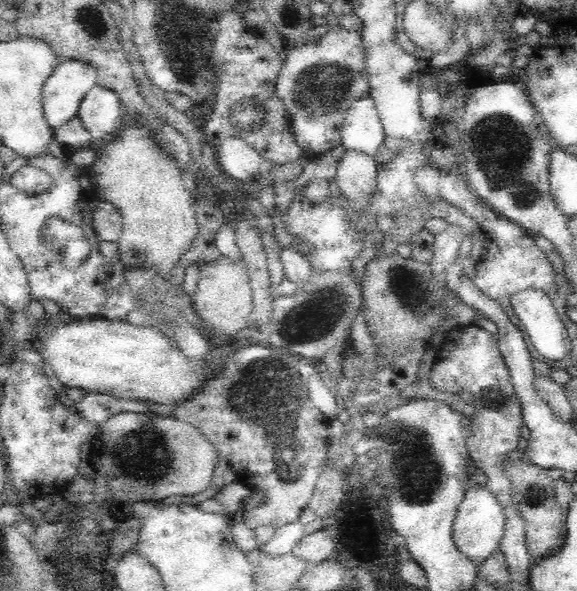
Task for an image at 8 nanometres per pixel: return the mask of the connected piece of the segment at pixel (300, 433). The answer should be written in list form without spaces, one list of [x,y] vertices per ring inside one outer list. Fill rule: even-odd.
[[[243,342],[243,346],[239,347],[239,350],[235,350],[234,353],[230,353],[227,358],[224,358],[219,364],[223,364],[225,368],[221,368],[221,372],[217,376],[211,376],[207,384],[203,387],[201,392],[196,392],[191,398],[184,400],[182,403],[176,405],[172,410],[173,416],[177,420],[188,422],[189,424],[196,426],[201,433],[205,435],[205,438],[217,449],[221,458],[224,458],[236,471],[236,481],[245,483],[250,486],[253,491],[258,490],[261,494],[264,494],[264,501],[254,509],[250,509],[249,512],[242,512],[237,519],[245,522],[245,526],[251,530],[255,530],[259,526],[273,526],[273,528],[280,528],[285,524],[291,524],[291,522],[297,522],[299,516],[301,516],[301,510],[309,504],[311,500],[311,494],[313,494],[313,488],[315,488],[315,482],[319,478],[319,475],[324,471],[326,467],[327,447],[330,444],[329,434],[329,419],[313,405],[311,399],[309,399],[309,393],[307,390],[307,384],[309,377],[313,373],[318,373],[318,363],[315,360],[310,360],[298,355],[292,355],[287,350],[276,350],[271,346],[264,346],[264,344],[249,344]]]

